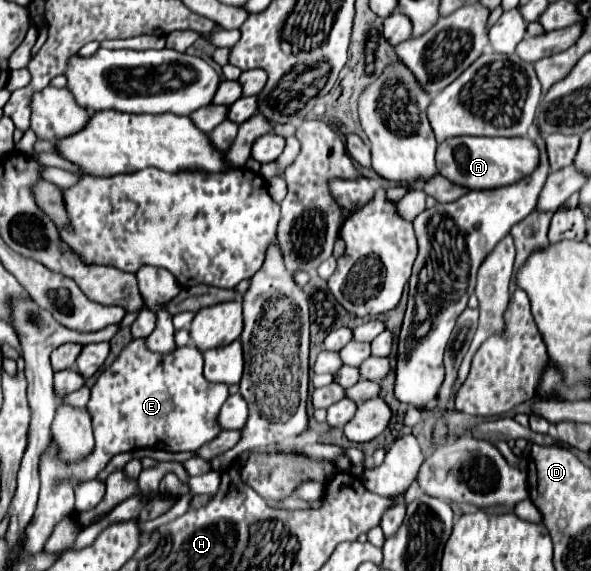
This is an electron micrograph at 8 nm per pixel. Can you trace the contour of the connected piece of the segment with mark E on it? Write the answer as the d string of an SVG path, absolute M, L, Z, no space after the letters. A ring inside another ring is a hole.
M144 340L130 342L92 386L88 412L94 426L94 452L80 464L64 464L56 460L54 444L44 452L40 462L40 498L34 520L26 526L22 552L40 552L44 548L54 524L64 514L74 512L74 488L80 480L94 480L112 456L136 448L188 452L212 442L222 432L222 428L218 428L218 412L226 402L226 396L226 384L210 384L202 376L202 352L196 346L188 344L162 356L148 352Z

